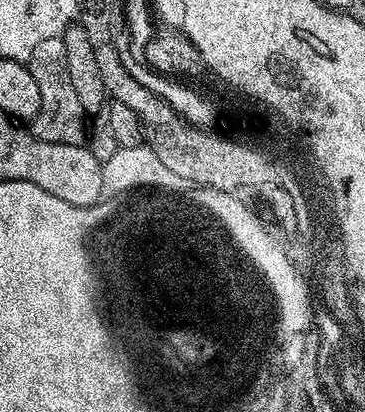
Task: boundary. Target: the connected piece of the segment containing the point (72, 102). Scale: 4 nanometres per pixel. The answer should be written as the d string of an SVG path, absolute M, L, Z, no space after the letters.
M62 38L41 41L37 49L33 49L29 60L29 70L33 81L41 89L41 109L30 120L29 130L41 141L65 144L86 144L88 116L84 114L81 103L77 99L76 90L69 81L69 72L65 65L65 45Z

